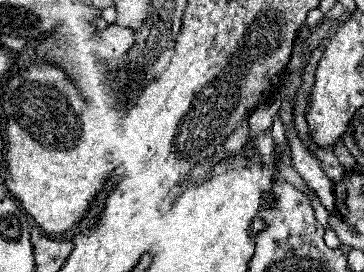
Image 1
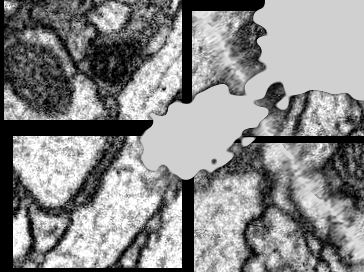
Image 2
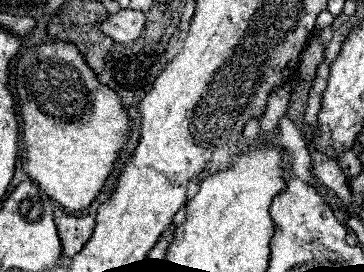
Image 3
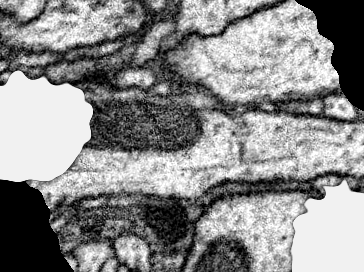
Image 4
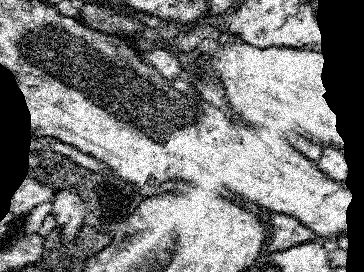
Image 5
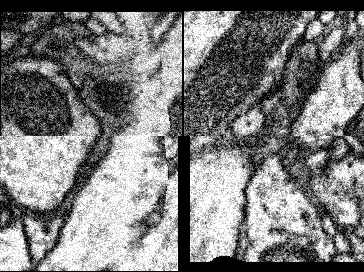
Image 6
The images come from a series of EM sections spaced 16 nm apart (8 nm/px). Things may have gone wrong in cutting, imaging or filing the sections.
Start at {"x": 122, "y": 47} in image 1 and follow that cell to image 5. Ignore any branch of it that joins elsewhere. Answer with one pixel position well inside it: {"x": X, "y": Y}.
{"x": 67, "y": 207}

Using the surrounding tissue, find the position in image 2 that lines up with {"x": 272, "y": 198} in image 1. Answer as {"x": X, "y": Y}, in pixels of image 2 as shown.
{"x": 265, "y": 227}

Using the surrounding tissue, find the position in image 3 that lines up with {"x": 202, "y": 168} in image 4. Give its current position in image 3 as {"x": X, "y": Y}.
{"x": 160, "y": 127}

